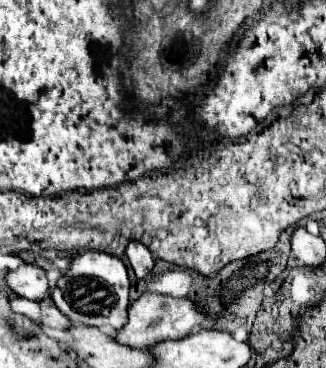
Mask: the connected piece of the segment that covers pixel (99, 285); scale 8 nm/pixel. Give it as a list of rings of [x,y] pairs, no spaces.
[[[84,251],[70,259],[70,267],[50,291],[50,299],[74,323],[118,331],[118,327],[126,323],[126,307],[130,303],[128,291],[128,271],[118,257],[100,251]]]

